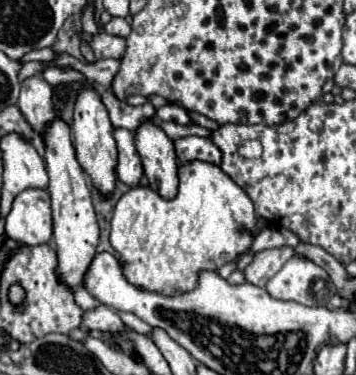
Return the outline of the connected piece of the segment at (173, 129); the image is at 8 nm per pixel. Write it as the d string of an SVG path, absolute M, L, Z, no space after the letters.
M170 121L170 122L160 122L159 125L172 141L175 141L179 138L182 138L188 135L197 135L197 136L206 137L206 138L210 138L212 135L211 130L195 124L179 125L175 122Z

